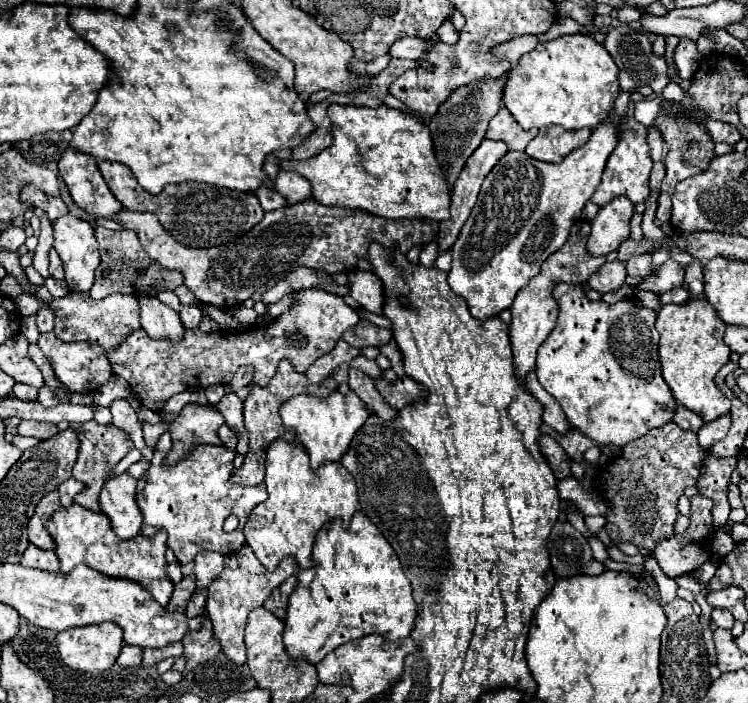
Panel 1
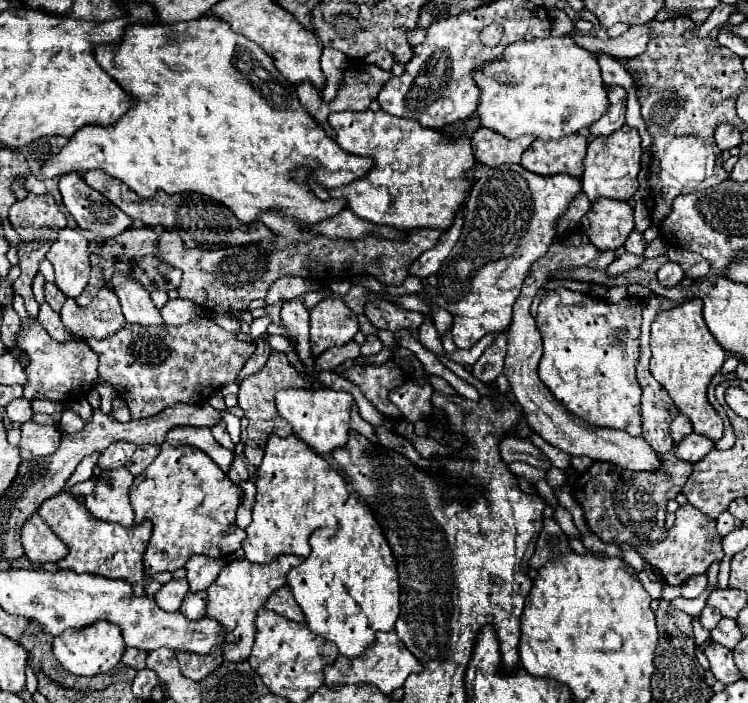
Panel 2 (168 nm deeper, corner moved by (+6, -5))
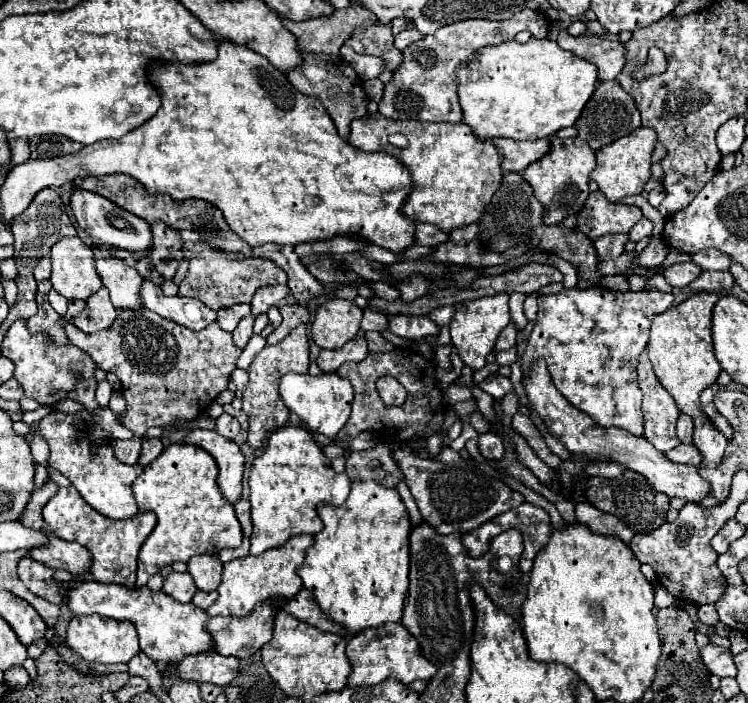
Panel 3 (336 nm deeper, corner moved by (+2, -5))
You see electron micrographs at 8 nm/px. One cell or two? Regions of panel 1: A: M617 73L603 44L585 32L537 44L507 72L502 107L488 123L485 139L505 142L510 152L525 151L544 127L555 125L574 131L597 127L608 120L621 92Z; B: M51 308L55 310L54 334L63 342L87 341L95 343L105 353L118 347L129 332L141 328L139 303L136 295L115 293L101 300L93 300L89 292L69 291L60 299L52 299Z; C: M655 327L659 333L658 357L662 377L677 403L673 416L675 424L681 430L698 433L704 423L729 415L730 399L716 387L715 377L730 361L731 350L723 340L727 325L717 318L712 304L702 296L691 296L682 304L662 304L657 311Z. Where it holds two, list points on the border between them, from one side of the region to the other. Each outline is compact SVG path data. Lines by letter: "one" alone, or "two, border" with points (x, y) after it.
A: two, border (502, 105), (522, 128), (529, 129), (535, 127), (538, 129)
B: one
C: two, border (677, 405), (681, 404), (691, 409), (704, 422)

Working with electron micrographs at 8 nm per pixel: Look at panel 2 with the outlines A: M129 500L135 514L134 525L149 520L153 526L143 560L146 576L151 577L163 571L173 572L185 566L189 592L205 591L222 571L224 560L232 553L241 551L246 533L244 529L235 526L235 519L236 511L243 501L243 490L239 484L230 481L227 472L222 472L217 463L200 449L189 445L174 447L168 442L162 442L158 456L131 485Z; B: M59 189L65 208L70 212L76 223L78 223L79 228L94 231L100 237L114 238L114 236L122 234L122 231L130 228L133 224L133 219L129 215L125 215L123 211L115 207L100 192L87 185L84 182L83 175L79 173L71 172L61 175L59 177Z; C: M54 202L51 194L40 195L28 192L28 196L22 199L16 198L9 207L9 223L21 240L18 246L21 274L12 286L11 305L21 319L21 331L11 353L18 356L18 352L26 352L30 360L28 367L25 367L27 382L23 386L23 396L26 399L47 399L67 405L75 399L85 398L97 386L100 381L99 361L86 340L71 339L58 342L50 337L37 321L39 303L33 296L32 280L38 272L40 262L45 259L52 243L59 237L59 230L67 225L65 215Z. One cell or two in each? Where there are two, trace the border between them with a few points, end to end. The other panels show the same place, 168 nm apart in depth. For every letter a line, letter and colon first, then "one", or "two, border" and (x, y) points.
A: two, border (224, 559), (195, 553), (185, 563), (185, 566)
B: one
C: two, border (13, 292), (16, 292), (23, 299), (25, 310), (32, 317), (36, 318)

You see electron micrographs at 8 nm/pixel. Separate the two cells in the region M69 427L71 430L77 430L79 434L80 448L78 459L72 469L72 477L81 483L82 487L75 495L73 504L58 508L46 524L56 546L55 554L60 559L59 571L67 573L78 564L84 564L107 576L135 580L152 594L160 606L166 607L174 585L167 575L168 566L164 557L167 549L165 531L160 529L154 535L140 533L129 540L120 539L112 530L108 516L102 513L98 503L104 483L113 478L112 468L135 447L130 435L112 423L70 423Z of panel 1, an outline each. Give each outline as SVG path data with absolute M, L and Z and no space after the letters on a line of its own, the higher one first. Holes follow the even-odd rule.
M95 422L79 425L70 423L69 427L71 430L78 431L80 439L78 459L72 469L72 477L81 483L82 487L75 495L73 503L80 504L93 512L100 512L101 506L98 503L100 491L102 491L104 483L113 478L112 468L128 454L128 451L135 447L134 443L125 430L113 426L112 423L110 425L101 425Z
M80 504L61 507L49 518L46 528L54 540L55 554L60 559L60 572L72 571L78 564L84 564L107 576L128 578L139 582L160 606L166 607L174 590L167 575L165 555L167 535L159 530L154 535L138 534L129 540L120 539L112 530L111 522L102 511L93 512Z

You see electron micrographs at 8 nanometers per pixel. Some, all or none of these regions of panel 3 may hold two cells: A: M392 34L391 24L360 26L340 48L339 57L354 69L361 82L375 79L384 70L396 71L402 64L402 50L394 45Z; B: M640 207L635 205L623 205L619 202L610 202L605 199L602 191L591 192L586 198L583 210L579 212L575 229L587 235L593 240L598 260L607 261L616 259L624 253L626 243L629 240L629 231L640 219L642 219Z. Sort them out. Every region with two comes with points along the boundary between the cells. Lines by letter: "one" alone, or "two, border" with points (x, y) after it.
A: two, border (344, 44), (357, 52), (377, 56), (384, 63), (385, 69)
B: two, border (628, 234), (607, 233), (593, 240)

